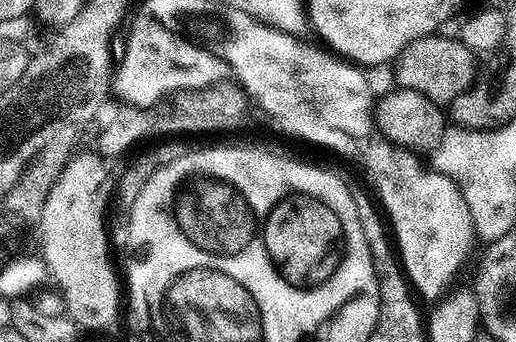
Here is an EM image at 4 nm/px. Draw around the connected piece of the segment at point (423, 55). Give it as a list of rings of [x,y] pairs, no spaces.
[[[439,33],[418,37],[410,41],[410,45],[406,45],[406,49],[402,49],[402,53],[394,61],[395,86],[422,93],[422,97],[430,97],[430,101],[435,103],[450,105],[454,97],[472,86],[477,78],[476,59],[474,52],[466,49],[466,45],[462,45],[457,39],[448,39]]]

